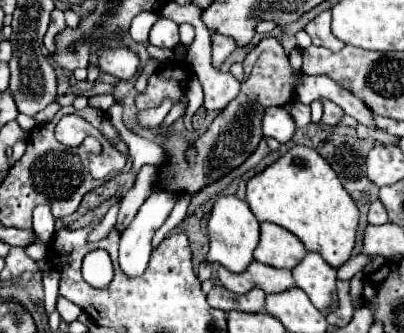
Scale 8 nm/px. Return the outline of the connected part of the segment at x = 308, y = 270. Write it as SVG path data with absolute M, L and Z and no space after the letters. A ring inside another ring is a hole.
M309 251L305 259L293 269L293 279L319 311L327 313L327 309L337 307L337 271L331 269L331 265L327 265L319 253Z

